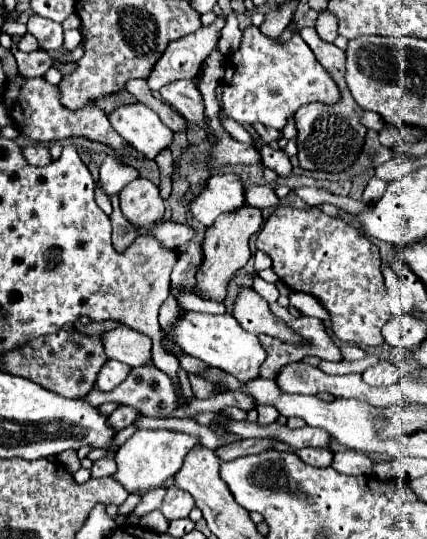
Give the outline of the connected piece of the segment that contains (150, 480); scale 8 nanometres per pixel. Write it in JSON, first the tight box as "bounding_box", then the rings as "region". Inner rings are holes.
{"bounding_box":[113,431,197,493],"region":[[[135,431],[131,439],[127,439],[121,449],[115,453],[115,461],[117,461],[117,471],[113,475],[113,479],[117,479],[117,483],[121,483],[127,493],[133,491],[149,491],[149,489],[157,489],[161,487],[169,477],[173,477],[183,463],[183,457],[187,455],[187,451],[197,445],[197,437],[187,435],[187,433],[177,433],[177,431]]]}

